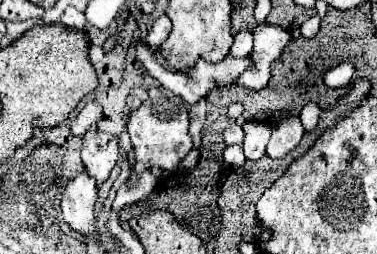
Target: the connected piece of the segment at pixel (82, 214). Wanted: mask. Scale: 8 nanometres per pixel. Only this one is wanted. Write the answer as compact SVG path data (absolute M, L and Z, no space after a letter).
M78 173L70 177L64 191L62 191L62 217L64 221L78 233L86 237L98 237L94 227L94 203L98 199L96 181L88 173Z

